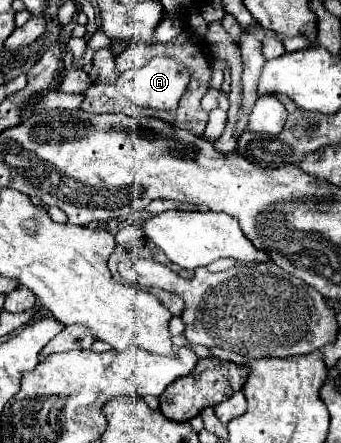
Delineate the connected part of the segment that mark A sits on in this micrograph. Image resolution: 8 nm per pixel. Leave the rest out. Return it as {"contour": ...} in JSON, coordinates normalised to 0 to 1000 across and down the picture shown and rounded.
{"contour":[[[449,129],[419,156],[408,160],[367,160],[349,169],[343,178],[343,205],[372,219],[378,228],[390,228],[408,242],[443,242],[443,246],[519,246],[531,214],[543,210],[554,187],[554,156],[543,156],[531,142],[519,142],[513,133],[490,133],[490,129]]]}

